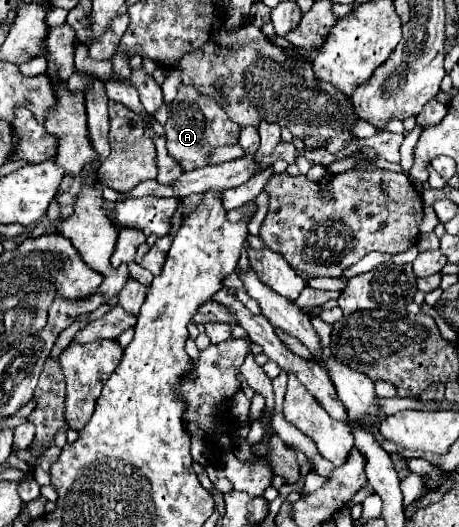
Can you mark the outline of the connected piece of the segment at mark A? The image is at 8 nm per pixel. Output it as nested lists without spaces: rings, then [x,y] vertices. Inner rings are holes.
[[[181,84],[177,90],[177,98],[167,106],[169,120],[165,124],[167,132],[167,150],[169,154],[183,166],[183,170],[195,170],[203,162],[207,164],[209,152],[217,146],[237,144],[239,140],[239,124],[229,120],[225,110],[217,104],[215,98],[197,92],[193,86]]]

